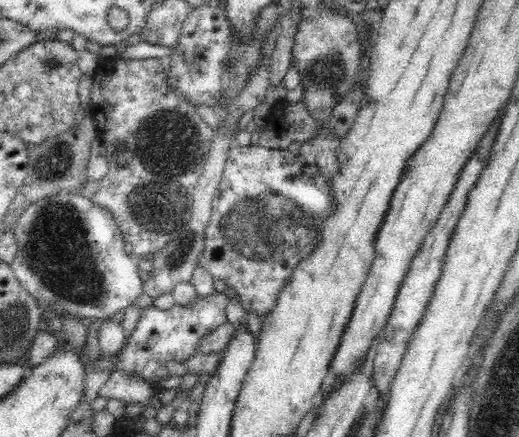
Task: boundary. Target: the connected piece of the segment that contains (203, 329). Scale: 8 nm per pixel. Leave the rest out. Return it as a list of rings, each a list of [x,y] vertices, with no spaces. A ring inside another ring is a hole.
[[[217,292],[216,295],[199,297],[185,307],[174,304],[167,310],[154,305],[143,308],[135,329],[124,341],[124,346],[113,355],[114,369],[129,375],[138,375],[159,390],[161,381],[169,376],[165,363],[171,360],[183,363],[185,359],[195,355],[199,341],[212,329],[227,321],[227,302],[228,295]]]

